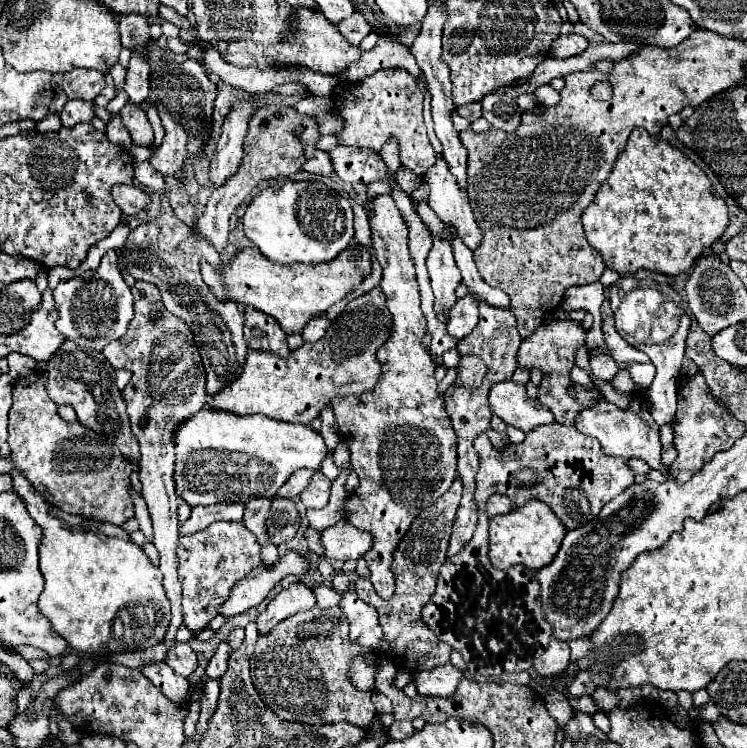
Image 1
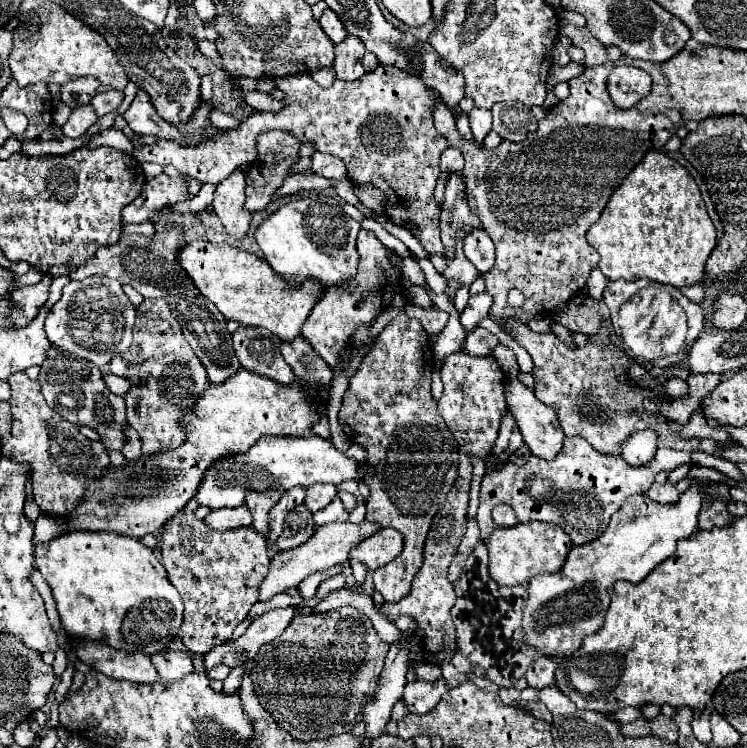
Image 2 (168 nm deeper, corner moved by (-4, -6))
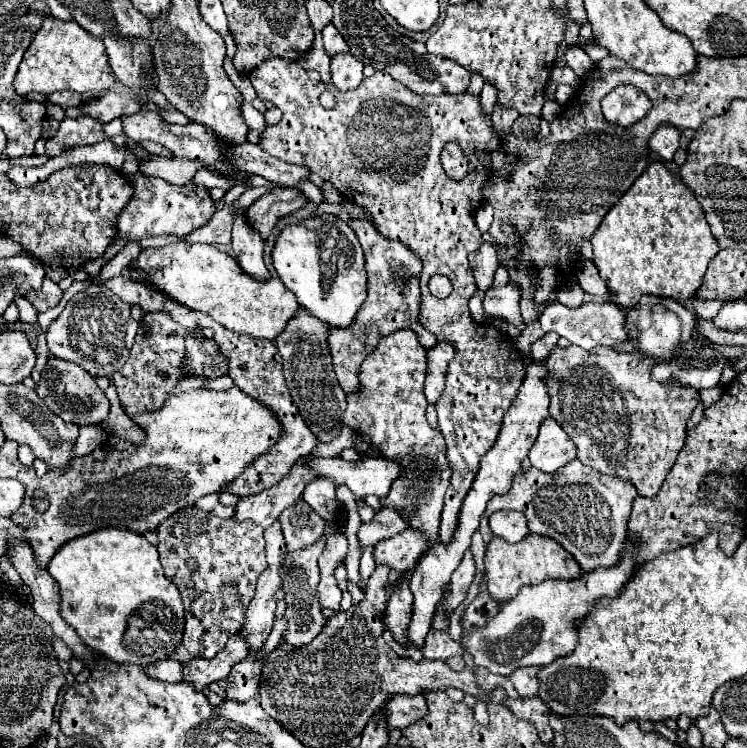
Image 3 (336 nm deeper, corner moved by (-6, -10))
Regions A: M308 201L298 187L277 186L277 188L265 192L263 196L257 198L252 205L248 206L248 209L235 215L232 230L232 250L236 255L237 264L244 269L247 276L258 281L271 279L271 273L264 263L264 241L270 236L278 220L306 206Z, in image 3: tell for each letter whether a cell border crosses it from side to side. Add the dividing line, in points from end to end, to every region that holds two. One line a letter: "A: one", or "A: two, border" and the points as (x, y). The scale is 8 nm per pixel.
A: two, border (245, 211), (243, 214), (244, 221), (263, 241)

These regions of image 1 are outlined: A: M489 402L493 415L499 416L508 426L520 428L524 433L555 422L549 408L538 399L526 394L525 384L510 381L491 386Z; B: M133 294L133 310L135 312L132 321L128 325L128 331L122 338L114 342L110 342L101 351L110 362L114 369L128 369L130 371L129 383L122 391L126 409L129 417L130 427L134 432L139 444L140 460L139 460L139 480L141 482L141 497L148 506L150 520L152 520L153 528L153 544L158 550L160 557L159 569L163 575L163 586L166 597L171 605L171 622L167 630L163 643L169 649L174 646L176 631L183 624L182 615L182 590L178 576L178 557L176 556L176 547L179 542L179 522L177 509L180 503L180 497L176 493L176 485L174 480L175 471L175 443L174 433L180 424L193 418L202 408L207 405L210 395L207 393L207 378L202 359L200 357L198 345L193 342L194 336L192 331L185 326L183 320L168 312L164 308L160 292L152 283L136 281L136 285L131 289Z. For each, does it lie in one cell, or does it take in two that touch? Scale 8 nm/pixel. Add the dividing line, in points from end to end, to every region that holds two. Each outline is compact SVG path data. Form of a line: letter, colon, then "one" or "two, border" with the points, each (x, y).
A: one
B: one

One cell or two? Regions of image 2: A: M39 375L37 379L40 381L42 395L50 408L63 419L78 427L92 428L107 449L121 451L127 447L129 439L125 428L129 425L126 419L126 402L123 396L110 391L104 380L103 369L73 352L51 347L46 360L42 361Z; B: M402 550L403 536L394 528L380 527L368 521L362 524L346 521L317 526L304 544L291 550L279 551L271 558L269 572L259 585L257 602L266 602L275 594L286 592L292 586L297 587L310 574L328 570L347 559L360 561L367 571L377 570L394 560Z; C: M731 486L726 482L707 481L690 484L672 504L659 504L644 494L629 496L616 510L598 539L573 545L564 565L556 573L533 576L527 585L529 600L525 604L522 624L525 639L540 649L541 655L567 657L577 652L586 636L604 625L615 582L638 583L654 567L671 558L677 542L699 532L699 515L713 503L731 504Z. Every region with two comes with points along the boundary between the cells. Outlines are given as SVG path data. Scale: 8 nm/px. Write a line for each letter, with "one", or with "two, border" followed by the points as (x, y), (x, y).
A: one
B: two, border (381, 528), (360, 539), (349, 550), (349, 558)
C: one

